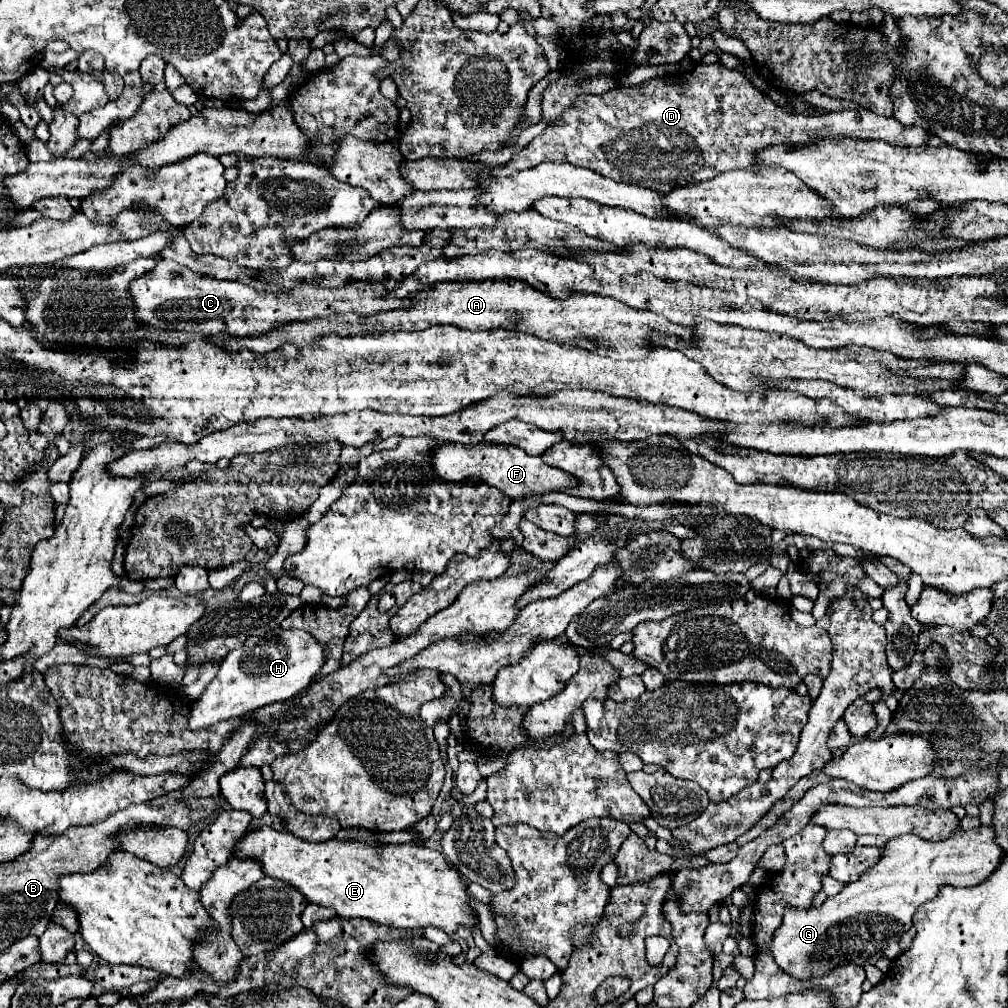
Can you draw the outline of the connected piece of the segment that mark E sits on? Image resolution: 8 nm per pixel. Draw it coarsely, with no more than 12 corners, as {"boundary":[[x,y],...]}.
{"boundary":[[266,826],[236,856],[342,918],[474,932],[426,846],[316,844]]}

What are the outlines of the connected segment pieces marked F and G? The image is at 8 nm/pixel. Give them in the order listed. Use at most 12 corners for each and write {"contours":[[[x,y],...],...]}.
{"contours":[[[446,444],[442,480],[482,478],[510,500],[580,480],[514,446]],[[988,826],[904,834],[820,908],[786,908],[770,950],[808,980],[894,960],[916,908],[982,884]]]}

